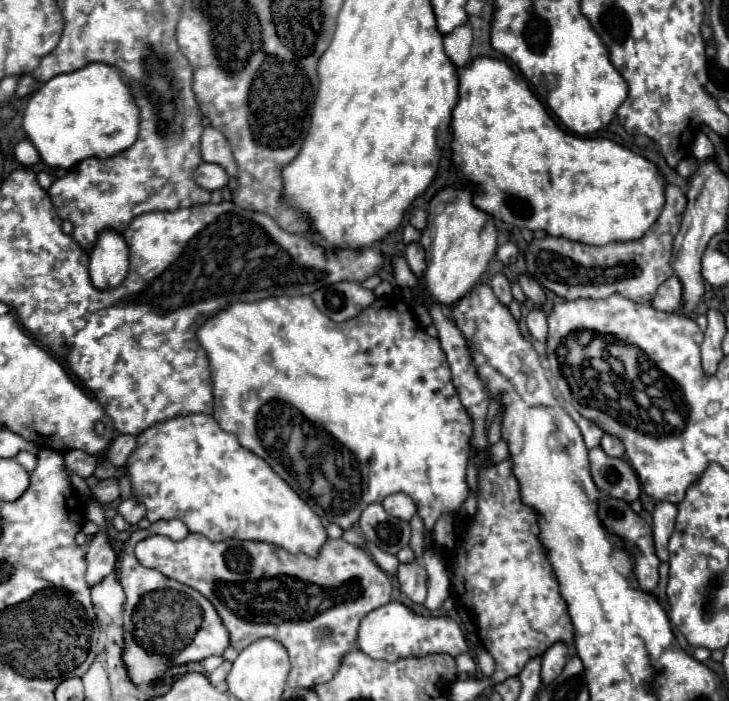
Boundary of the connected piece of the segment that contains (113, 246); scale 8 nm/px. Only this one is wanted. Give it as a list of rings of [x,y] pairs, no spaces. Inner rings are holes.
[[[112,230],[102,232],[90,254],[90,280],[94,288],[116,288],[128,276],[128,270],[128,246],[124,238]]]

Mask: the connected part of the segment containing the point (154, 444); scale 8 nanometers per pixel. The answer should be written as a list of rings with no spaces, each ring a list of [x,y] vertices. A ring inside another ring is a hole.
[[[190,414],[178,416],[138,434],[138,446],[126,462],[126,472],[132,480],[134,496],[146,506],[146,518],[156,520],[182,520],[190,532],[204,534],[206,538],[218,542],[228,538],[240,540],[262,540],[276,544],[292,554],[304,552],[316,556],[322,544],[326,542],[326,530],[316,516],[316,512],[258,456],[244,450],[238,444],[238,438],[230,432],[224,432],[220,424],[208,414]],[[144,484],[156,484],[156,494],[144,494]]]

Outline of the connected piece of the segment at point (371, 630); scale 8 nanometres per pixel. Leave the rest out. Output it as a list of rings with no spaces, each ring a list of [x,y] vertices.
[[[388,602],[372,610],[360,624],[358,648],[370,658],[396,662],[408,656],[426,656],[434,652],[444,652],[450,656],[460,656],[468,652],[468,642],[462,628],[450,616],[424,616],[404,606],[402,602]]]

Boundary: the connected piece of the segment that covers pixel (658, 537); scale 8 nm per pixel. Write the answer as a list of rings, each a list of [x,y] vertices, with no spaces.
[[[658,502],[652,518],[654,518],[654,544],[656,544],[656,554],[660,562],[668,562],[668,552],[666,544],[674,532],[674,520],[676,520],[676,506],[670,502]]]

